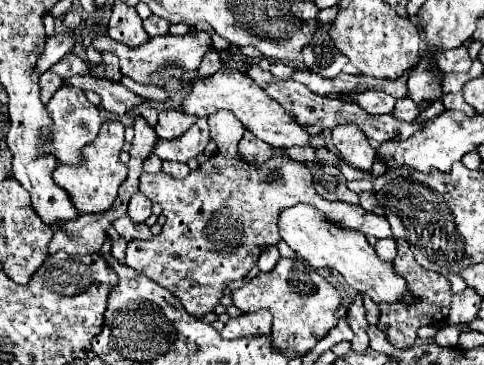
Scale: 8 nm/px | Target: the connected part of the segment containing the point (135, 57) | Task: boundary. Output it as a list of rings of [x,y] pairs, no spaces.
[[[198,30],[198,32],[188,32],[186,36],[170,36],[170,34],[154,36],[146,44],[142,44],[138,48],[130,48],[130,46],[120,44],[116,40],[110,40],[110,38],[94,38],[92,44],[100,52],[104,52],[104,50],[114,52],[120,58],[120,72],[124,76],[130,76],[132,80],[136,80],[140,84],[158,84],[160,82],[158,80],[158,70],[164,68],[168,60],[176,60],[182,66],[182,70],[186,70],[186,72],[196,70],[200,66],[200,62],[202,62],[202,56],[204,56],[206,48],[214,46],[214,40],[212,40],[212,36],[208,32]]]

